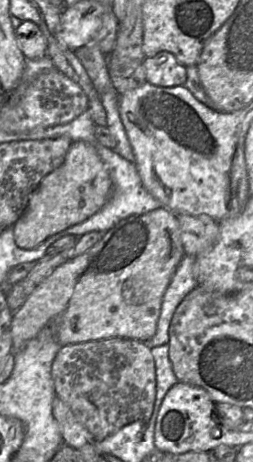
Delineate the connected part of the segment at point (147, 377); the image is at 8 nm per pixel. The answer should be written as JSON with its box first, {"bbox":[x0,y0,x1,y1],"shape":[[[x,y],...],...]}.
{"bbox":[51,337,155,442],"shape":[[[113,337],[64,346],[53,360],[51,377],[56,396],[68,405],[96,442],[132,422],[147,422],[152,414],[155,364],[145,342]]]}

